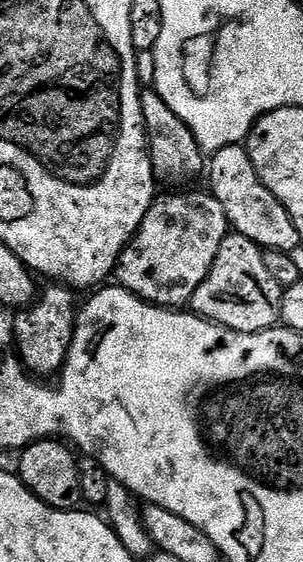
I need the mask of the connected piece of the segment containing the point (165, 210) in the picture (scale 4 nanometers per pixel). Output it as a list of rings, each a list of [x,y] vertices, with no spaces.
[[[181,190],[178,196],[165,196],[154,199],[152,206],[147,210],[147,214],[143,218],[143,222],[139,226],[136,236],[129,241],[128,246],[121,251],[121,257],[117,259],[117,267],[115,269],[115,280],[120,287],[126,288],[133,296],[145,300],[148,304],[156,304],[158,308],[167,308],[170,310],[181,310],[192,301],[195,290],[199,290],[199,286],[203,282],[203,278],[207,278],[207,274],[211,270],[211,266],[215,262],[215,258],[219,254],[219,250],[223,246],[223,238],[230,235],[231,225],[227,214],[223,210],[221,203],[214,198],[208,191],[205,192],[185,192],[189,190]]]

